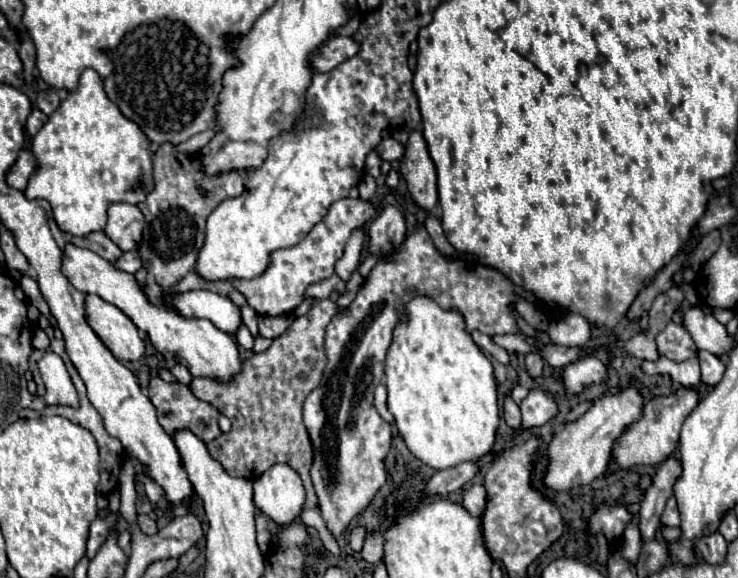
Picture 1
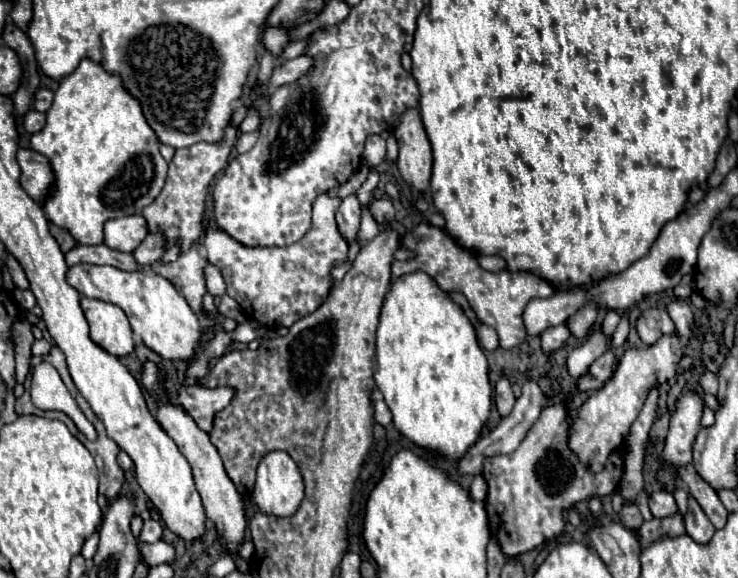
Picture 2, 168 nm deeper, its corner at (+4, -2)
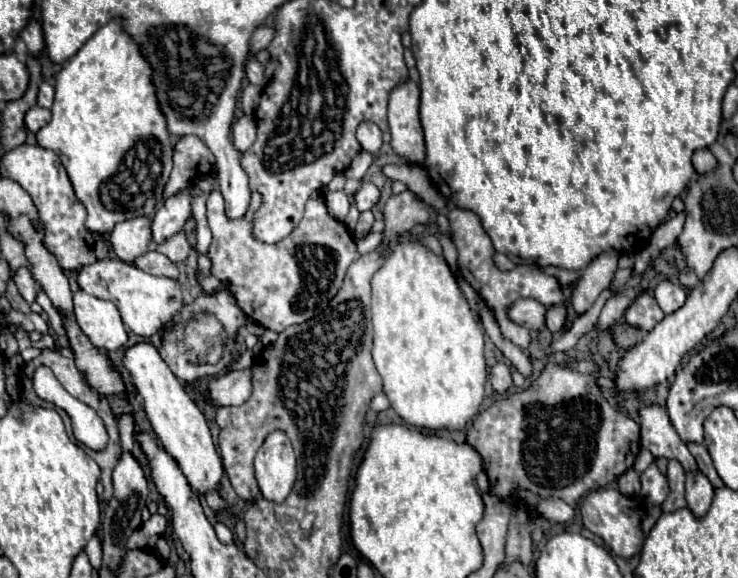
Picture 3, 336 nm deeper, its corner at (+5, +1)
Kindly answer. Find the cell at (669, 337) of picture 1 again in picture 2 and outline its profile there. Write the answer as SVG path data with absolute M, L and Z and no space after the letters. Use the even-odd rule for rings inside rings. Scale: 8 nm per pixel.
M649 307L639 315L635 329L637 329L641 341L645 345L651 345L651 343L655 343L655 339L659 339L659 335L675 331L675 325L665 309Z

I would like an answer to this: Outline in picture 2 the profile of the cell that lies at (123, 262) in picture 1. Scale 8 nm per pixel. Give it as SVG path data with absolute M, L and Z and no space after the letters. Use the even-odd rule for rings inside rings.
M149 233L145 237L145 241L135 249L133 255L141 265L151 265L163 257L163 253L165 253L163 245L165 245L163 233Z

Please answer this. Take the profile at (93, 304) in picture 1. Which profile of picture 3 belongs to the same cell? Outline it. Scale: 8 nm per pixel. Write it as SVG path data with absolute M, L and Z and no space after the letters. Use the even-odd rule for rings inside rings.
M78 290L74 294L74 314L82 332L96 348L114 352L126 346L128 332L118 308L112 302Z

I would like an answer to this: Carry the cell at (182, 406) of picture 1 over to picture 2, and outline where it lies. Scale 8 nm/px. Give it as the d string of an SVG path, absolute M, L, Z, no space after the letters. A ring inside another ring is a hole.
M183 387L179 397L177 397L177 405L181 405L193 419L195 423L203 429L203 431L211 431L213 427L213 417L215 411L225 409L231 399L235 397L235 389L233 387Z

